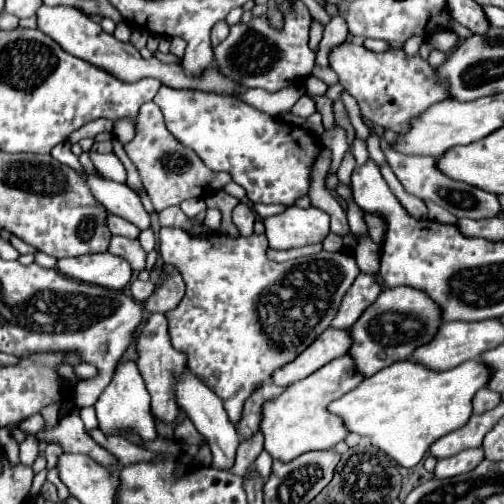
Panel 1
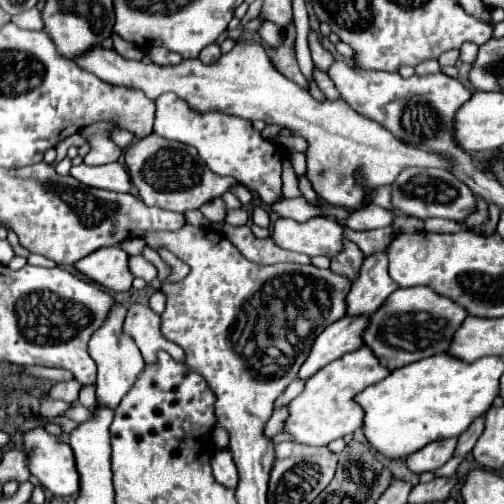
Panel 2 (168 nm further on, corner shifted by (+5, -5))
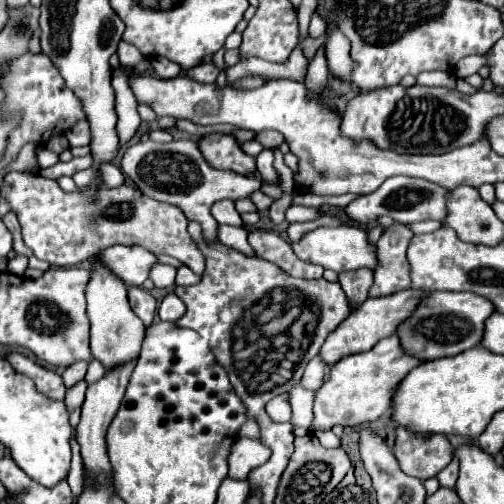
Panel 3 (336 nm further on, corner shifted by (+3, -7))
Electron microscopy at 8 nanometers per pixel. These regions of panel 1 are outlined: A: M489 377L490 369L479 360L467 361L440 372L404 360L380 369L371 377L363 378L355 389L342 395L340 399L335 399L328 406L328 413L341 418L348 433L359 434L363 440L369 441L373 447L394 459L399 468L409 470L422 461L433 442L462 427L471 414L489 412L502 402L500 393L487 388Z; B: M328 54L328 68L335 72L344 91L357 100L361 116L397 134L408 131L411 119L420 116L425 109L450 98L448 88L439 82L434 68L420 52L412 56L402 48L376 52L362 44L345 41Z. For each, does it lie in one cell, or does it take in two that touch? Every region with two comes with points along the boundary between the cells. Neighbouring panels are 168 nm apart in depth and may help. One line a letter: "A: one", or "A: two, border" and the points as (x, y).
A: two, border (486, 386), (480, 388), (473, 395), (471, 400), (472, 413)
B: one

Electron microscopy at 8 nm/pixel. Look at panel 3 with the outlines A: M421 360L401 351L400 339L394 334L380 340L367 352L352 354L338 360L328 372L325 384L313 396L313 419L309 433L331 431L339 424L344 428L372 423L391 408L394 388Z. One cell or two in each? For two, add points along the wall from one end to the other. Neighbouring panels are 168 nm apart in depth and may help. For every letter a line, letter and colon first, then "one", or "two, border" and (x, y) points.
A: one

